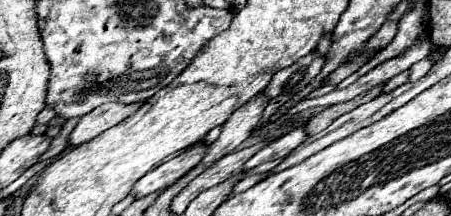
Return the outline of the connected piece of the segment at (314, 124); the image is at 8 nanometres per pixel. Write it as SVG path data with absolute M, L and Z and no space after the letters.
M385 84L375 86L373 90L369 90L369 92L361 94L361 96L357 96L357 98L353 98L353 100L349 100L349 102L341 102L341 104L335 104L335 106L327 106L327 108L323 108L319 114L315 114L315 116L305 124L305 132L307 132L309 136L319 134L319 132L325 130L333 120L337 120L339 116L343 116L345 112L349 112L349 110L353 110L353 108L357 108L357 106L361 106L361 104L373 100L373 98L377 98L377 96L381 94L383 86L385 86Z

